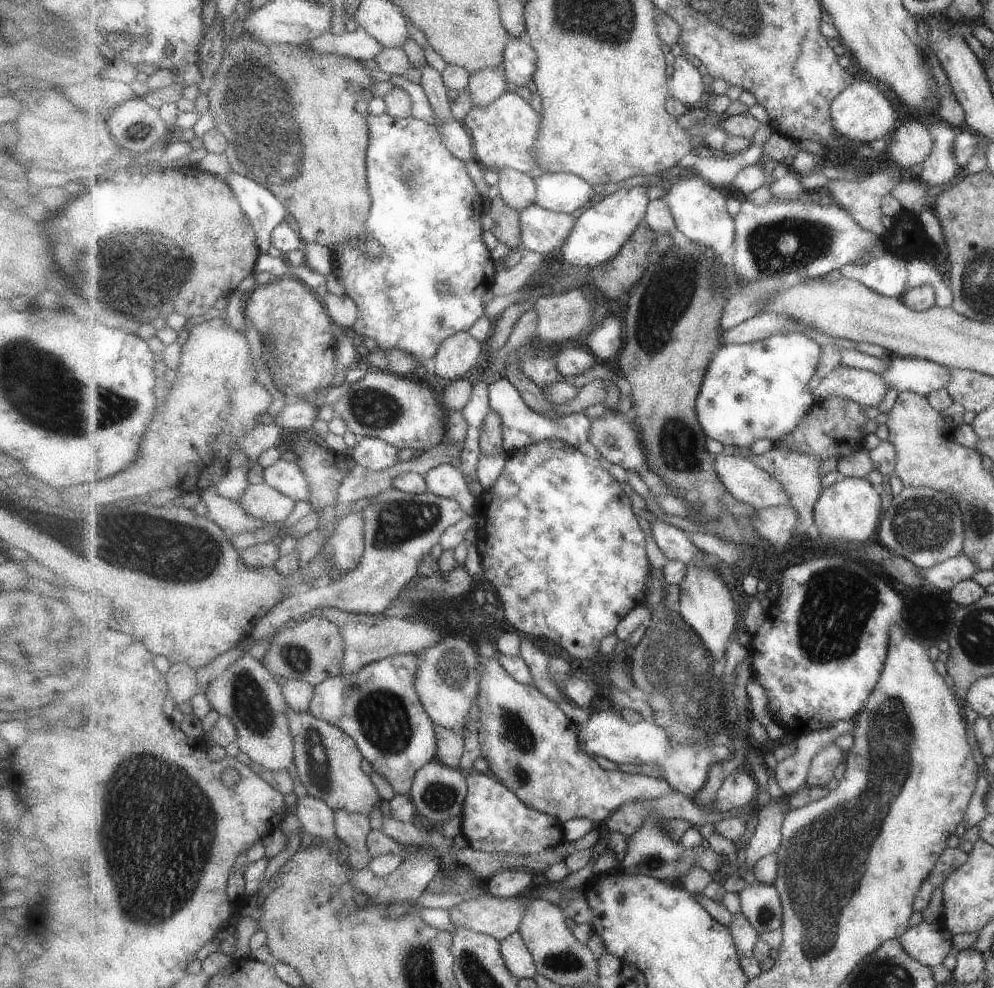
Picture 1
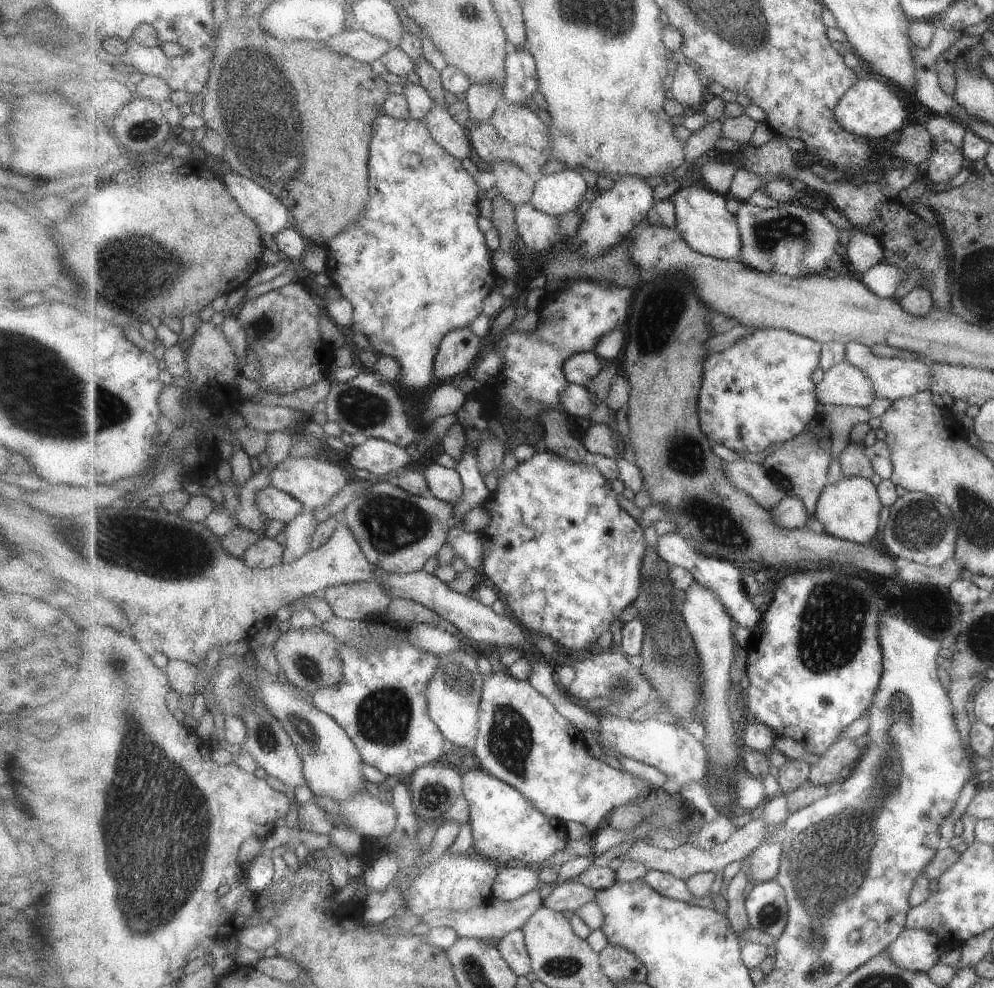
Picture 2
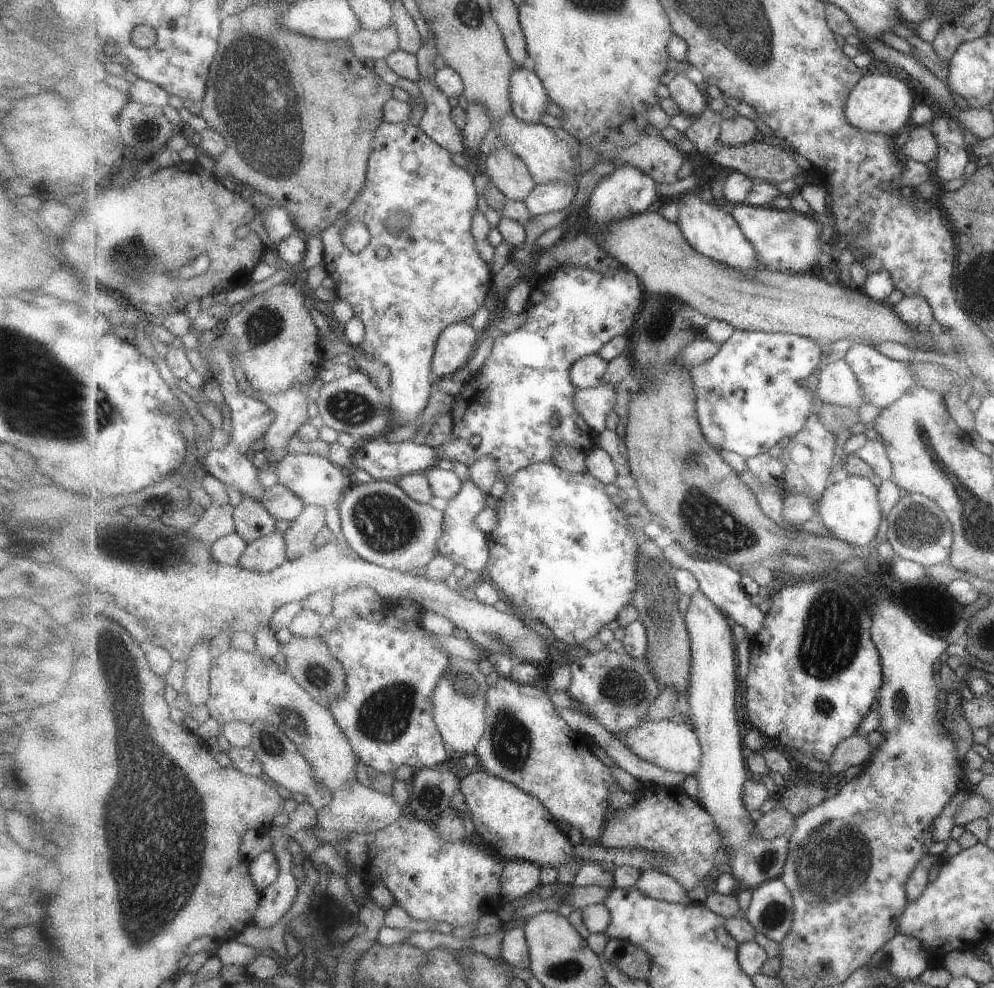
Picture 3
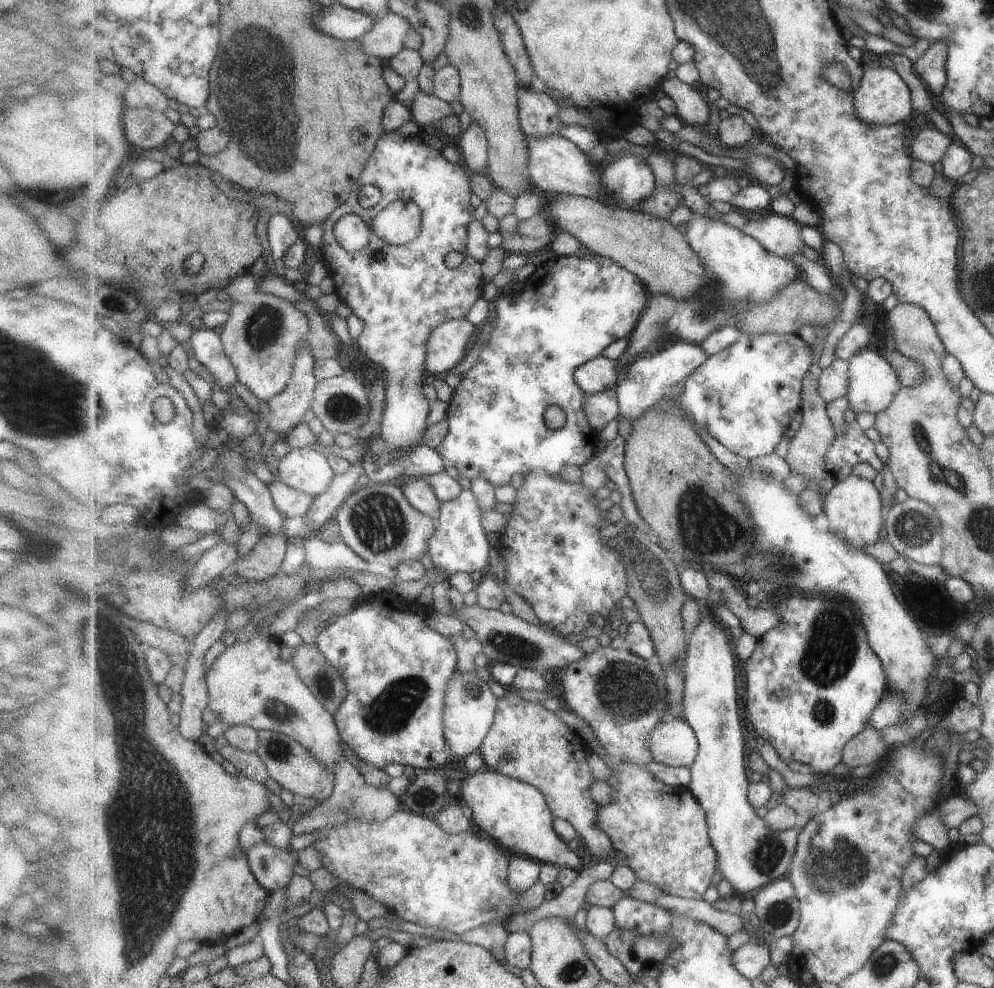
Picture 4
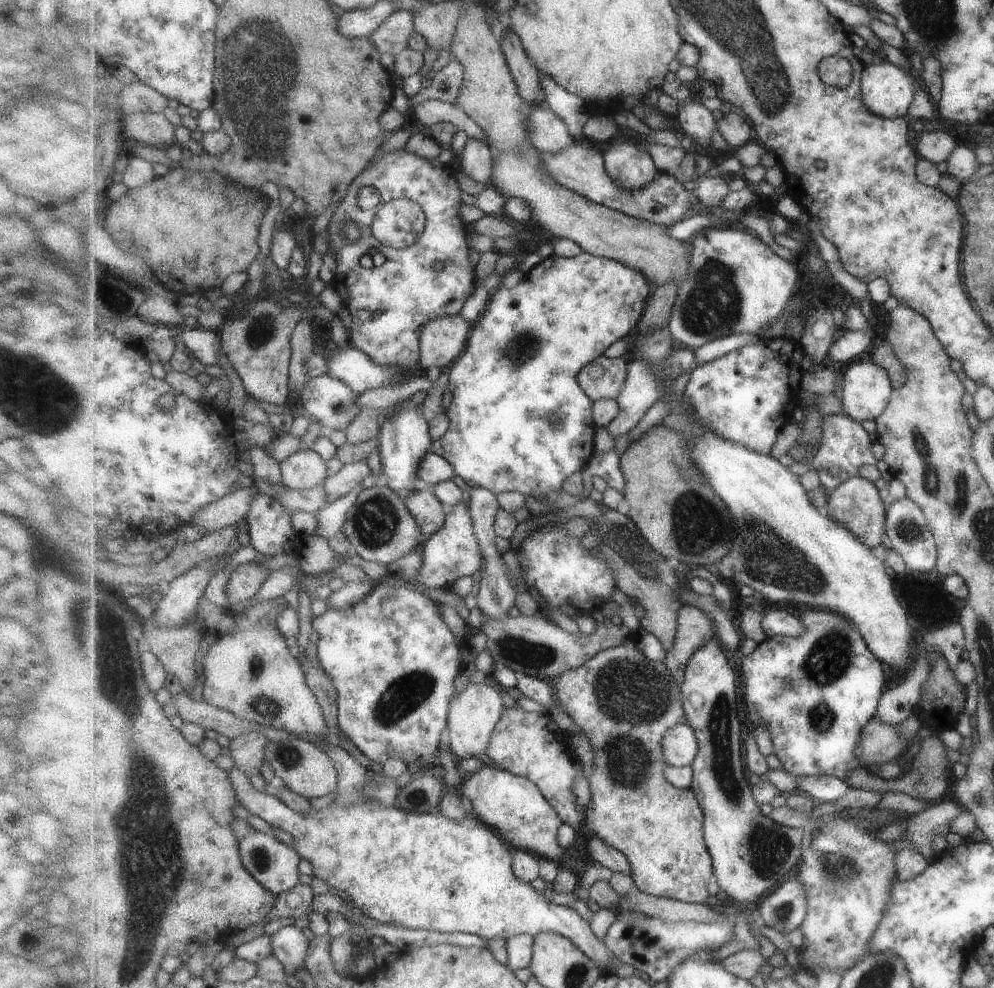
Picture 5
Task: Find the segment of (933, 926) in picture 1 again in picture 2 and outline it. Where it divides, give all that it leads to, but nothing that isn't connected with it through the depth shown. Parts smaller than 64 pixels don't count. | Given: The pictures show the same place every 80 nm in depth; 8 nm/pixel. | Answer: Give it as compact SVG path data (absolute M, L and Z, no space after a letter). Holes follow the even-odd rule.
M905 929L887 950L900 967L928 971L945 952L941 940L939 935L925 929Z

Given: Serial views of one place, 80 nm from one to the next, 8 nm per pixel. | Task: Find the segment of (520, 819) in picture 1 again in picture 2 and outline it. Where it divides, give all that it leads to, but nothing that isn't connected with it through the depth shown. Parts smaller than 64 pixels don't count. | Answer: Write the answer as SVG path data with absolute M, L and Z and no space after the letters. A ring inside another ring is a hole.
M485 768L466 770L464 775L464 798L470 809L469 824L474 836L472 852L483 859L495 861L499 866L509 864L536 865L569 844L568 826L561 820L543 814L524 794L503 779L489 774Z

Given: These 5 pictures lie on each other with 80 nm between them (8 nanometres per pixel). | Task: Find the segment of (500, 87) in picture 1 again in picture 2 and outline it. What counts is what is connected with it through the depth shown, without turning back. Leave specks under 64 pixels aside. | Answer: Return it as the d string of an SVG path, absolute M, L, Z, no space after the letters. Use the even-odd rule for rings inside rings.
M490 84L470 85L465 98L470 110L470 122L466 128L469 128L471 123L474 125L486 123L495 112L503 94L501 89L490 87Z

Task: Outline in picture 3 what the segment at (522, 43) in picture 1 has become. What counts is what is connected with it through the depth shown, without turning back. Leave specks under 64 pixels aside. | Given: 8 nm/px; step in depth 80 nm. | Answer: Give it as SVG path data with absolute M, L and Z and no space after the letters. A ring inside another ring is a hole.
M531 63L518 67L516 64L510 98L514 115L528 123L541 123L541 116L546 114L547 104L551 101Z

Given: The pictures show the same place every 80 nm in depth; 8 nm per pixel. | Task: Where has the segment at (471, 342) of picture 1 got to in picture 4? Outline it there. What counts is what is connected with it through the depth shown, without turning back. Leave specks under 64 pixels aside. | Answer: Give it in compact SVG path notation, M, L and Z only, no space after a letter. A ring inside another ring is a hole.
M466 318L437 326L427 342L427 370L431 377L443 377L468 362L471 338L479 332Z

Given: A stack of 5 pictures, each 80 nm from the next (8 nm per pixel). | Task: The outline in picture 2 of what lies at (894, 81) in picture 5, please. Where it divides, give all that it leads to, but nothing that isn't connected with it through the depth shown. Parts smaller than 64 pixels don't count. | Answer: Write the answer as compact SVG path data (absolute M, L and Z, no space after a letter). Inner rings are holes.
M863 78L858 80L851 89L845 93L845 98L837 106L835 114L837 120L845 130L849 130L857 136L867 137L868 139L879 142L884 140L889 134L900 131L906 124L907 106L903 92L897 92L895 88L889 86L887 80L873 80L873 78Z

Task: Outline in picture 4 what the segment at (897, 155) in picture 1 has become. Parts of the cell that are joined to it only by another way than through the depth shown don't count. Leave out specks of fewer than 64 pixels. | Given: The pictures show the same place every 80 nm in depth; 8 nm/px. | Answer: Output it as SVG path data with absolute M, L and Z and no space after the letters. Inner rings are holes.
M923 126L910 146L910 152L914 159L935 164L945 158L951 144L953 143L947 134L939 129Z

